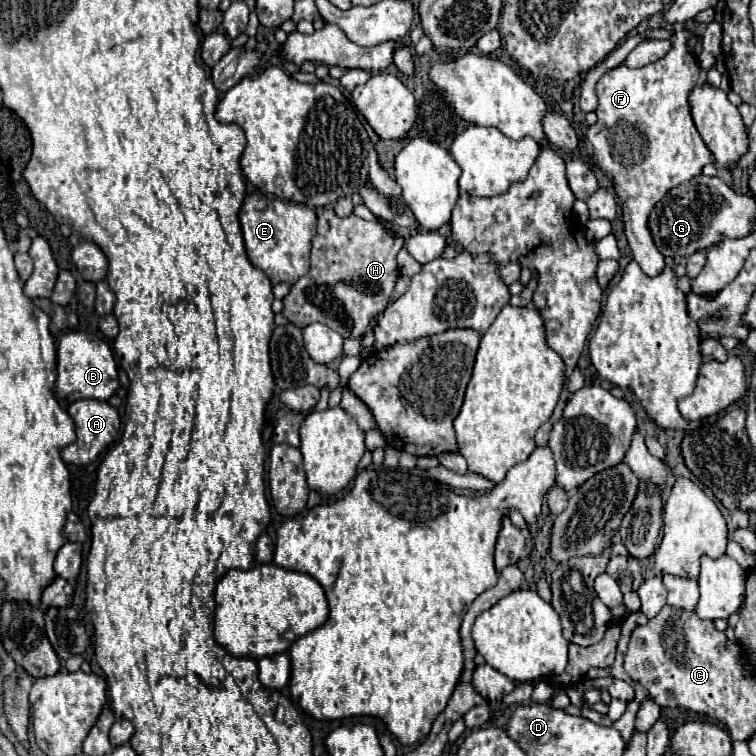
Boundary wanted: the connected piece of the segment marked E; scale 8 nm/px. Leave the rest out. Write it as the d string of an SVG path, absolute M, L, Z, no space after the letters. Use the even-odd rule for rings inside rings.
M252 193L244 199L240 209L240 225L250 263L262 269L274 285L282 281L294 283L308 271L310 239L316 233L316 213L310 207Z

